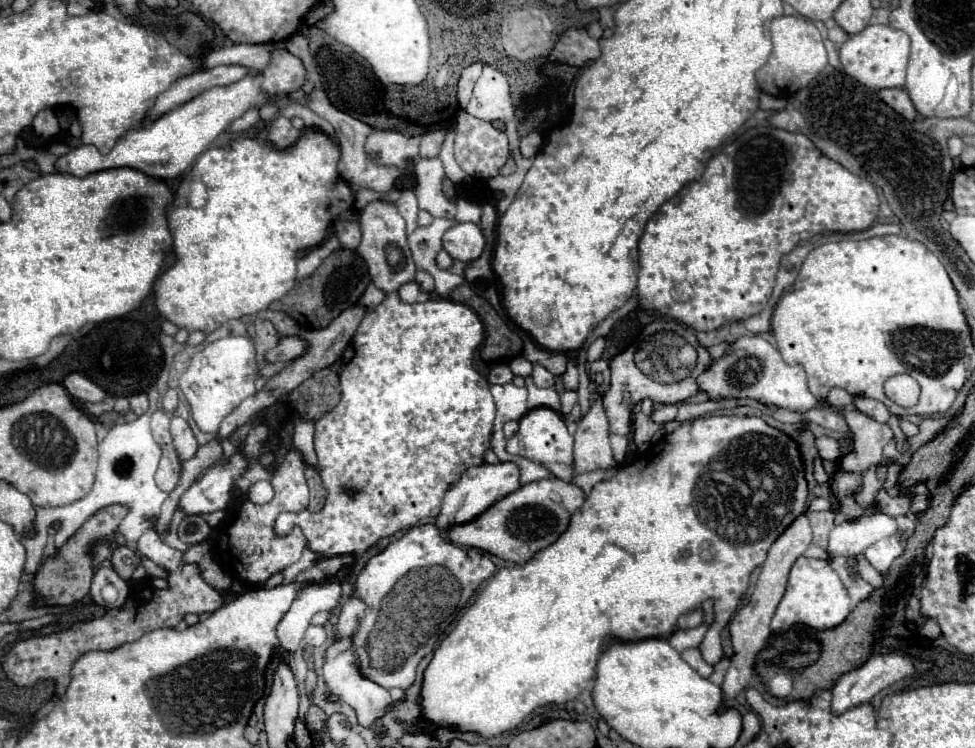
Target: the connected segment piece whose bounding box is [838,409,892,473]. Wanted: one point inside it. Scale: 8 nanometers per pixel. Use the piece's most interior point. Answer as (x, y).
(869, 436)

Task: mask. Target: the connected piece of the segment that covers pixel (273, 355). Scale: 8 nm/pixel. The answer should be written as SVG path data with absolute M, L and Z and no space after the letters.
M284 337L280 345L276 345L274 349L270 349L264 359L268 363L274 363L274 361L292 361L294 357L302 355L306 351L306 341L298 339L298 337Z

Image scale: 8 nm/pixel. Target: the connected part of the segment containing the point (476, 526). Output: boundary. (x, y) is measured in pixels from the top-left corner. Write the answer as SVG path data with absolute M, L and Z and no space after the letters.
M556 477L532 481L520 487L518 491L506 495L504 499L496 501L486 513L482 513L472 523L452 527L448 537L456 545L476 547L500 559L524 565L526 561L532 559L536 551L552 545L568 529L572 513L582 507L584 499L586 499L584 491L574 483L566 483Z

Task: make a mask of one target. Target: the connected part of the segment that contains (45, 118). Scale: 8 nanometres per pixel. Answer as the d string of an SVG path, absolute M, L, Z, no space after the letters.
M44 109L34 117L34 131L38 135L42 135L44 139L50 139L52 135L58 135L60 127L54 109Z

